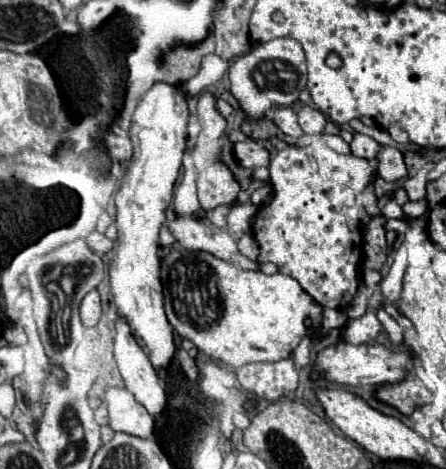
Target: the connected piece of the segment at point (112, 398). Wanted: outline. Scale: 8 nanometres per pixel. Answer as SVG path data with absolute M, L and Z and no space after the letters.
M107 387L105 403L109 409L109 425L113 431L137 435L143 439L153 435L153 417L141 403L135 401L129 389Z

